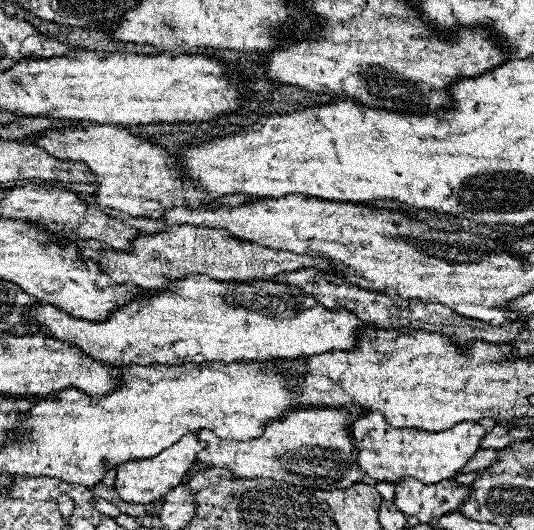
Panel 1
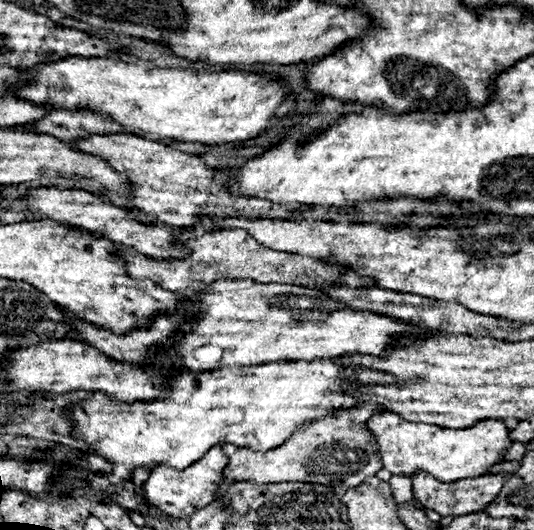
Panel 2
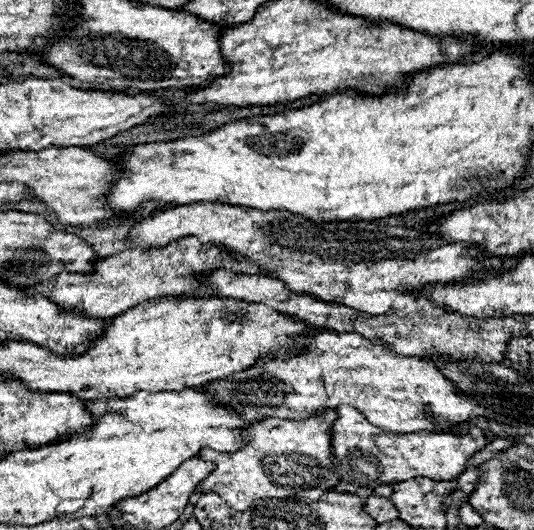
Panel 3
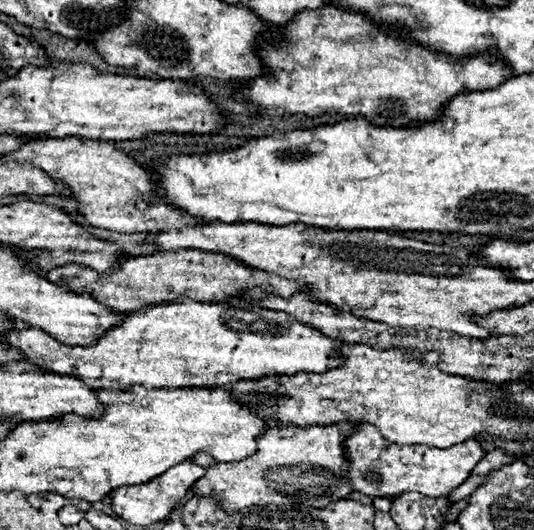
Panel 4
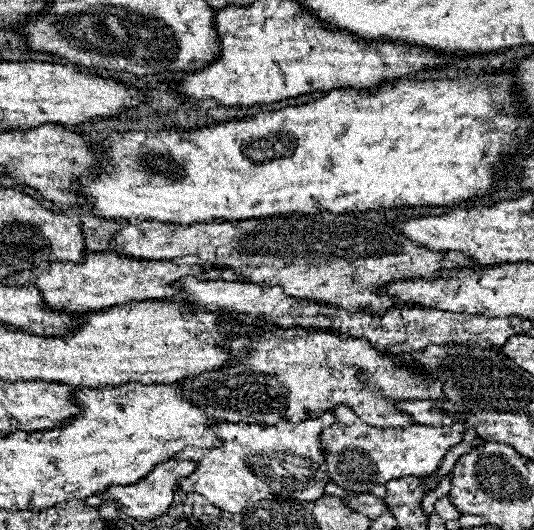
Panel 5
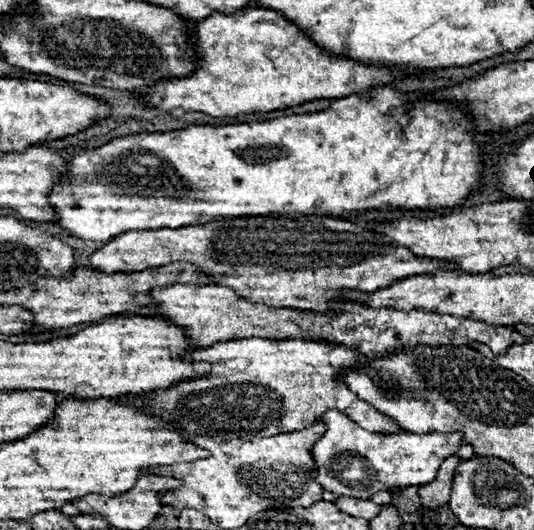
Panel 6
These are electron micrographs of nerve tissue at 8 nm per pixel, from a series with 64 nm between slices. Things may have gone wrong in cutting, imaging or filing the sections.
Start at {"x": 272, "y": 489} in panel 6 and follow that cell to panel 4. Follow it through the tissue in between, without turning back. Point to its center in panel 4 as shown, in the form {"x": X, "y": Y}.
{"x": 294, "y": 466}

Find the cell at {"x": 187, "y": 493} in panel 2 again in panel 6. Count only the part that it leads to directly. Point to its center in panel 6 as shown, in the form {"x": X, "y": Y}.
{"x": 135, "y": 511}

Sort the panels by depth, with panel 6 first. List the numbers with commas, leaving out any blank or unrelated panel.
6, 5, 3, 4, 1, 2

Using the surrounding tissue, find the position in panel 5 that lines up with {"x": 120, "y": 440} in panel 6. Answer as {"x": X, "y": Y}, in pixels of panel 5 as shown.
{"x": 129, "y": 427}

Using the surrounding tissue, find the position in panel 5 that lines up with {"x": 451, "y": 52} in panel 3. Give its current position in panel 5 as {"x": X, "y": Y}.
{"x": 456, "y": 59}

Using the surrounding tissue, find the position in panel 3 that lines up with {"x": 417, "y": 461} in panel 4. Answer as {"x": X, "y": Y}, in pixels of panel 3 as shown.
{"x": 418, "y": 447}

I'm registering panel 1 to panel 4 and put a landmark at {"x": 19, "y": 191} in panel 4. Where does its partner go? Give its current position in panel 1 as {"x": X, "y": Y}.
{"x": 21, "y": 173}

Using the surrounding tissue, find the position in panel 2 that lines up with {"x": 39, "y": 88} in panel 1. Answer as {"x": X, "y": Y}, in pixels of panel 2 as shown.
{"x": 55, "y": 83}

